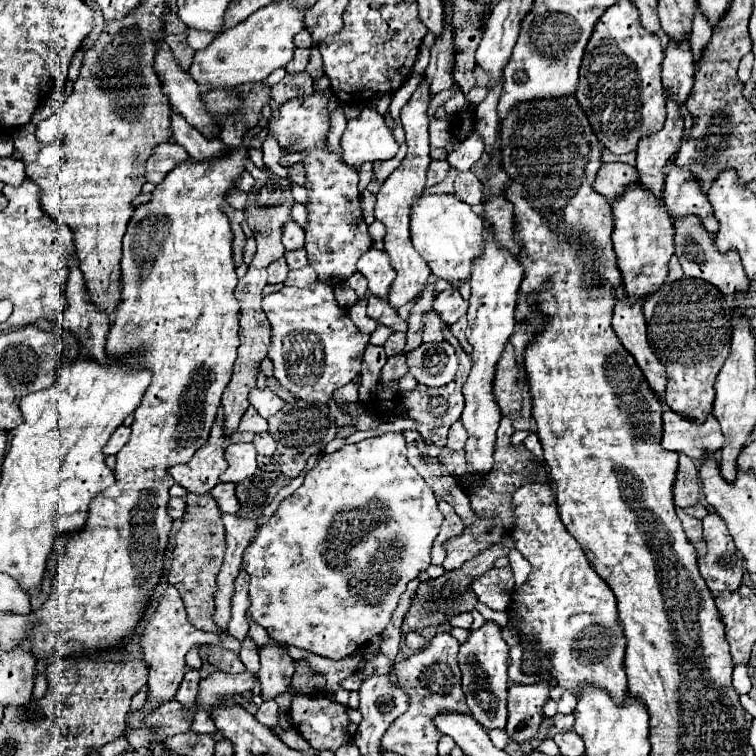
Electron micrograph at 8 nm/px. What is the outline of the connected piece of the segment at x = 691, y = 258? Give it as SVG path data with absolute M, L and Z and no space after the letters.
M685 215L685 217L675 219L675 255L679 257L679 263L687 277L705 279L707 283L713 283L715 287L719 287L719 291L723 291L723 295L735 295L737 291L749 289L749 279L743 271L737 251L729 249L729 251L721 253L715 247L711 233L705 231L699 215Z

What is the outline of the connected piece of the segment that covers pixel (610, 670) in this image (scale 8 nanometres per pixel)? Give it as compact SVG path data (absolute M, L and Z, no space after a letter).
M523 485L513 495L513 509L517 521L511 529L513 539L517 541L517 551L533 565L527 583L515 591L517 597L511 603L511 609L517 609L521 617L521 631L531 635L541 651L553 651L551 673L559 681L563 689L573 691L575 695L581 691L585 683L593 683L605 687L615 701L625 697L627 677L623 669L625 655L625 639L617 621L617 603L615 595L609 591L609 585L591 569L585 553L581 551L575 537L571 537L561 523L551 487L547 485Z

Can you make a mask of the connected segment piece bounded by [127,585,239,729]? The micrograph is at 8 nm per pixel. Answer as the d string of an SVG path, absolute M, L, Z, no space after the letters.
M167 585L165 595L161 597L161 601L157 603L155 613L149 617L147 627L141 635L141 649L145 653L145 661L149 663L151 671L149 671L149 683L147 683L147 699L143 703L143 707L139 711L131 711L127 713L127 725L131 729L145 729L145 719L163 703L169 703L171 699L175 699L179 685L187 673L187 663L185 663L185 655L193 645L201 645L201 643L213 643L213 645L221 645L227 647L231 651L239 651L239 641L231 635L215 635L215 633L205 633L205 631L197 631L189 621L187 621L187 611L185 611L185 603L181 599L181 593L173 587Z

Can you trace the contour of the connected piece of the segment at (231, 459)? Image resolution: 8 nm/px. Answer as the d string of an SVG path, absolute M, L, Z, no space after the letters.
M231 443L225 449L225 459L227 459L229 467L223 471L219 481L239 483L239 481L247 479L257 469L255 457L257 457L257 451L255 451L253 443Z

